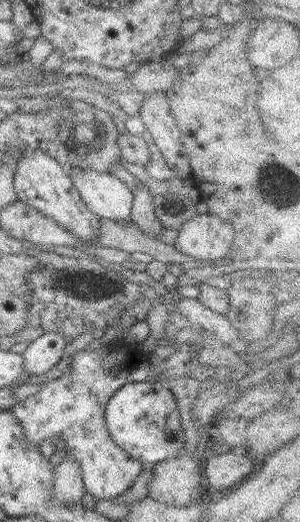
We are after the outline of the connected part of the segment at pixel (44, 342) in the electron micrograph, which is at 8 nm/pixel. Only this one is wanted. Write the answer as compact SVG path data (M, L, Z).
M47 333L41 335L38 339L28 343L21 352L25 357L24 373L33 373L33 375L47 373L65 357L69 349L70 346L65 342L62 334Z

